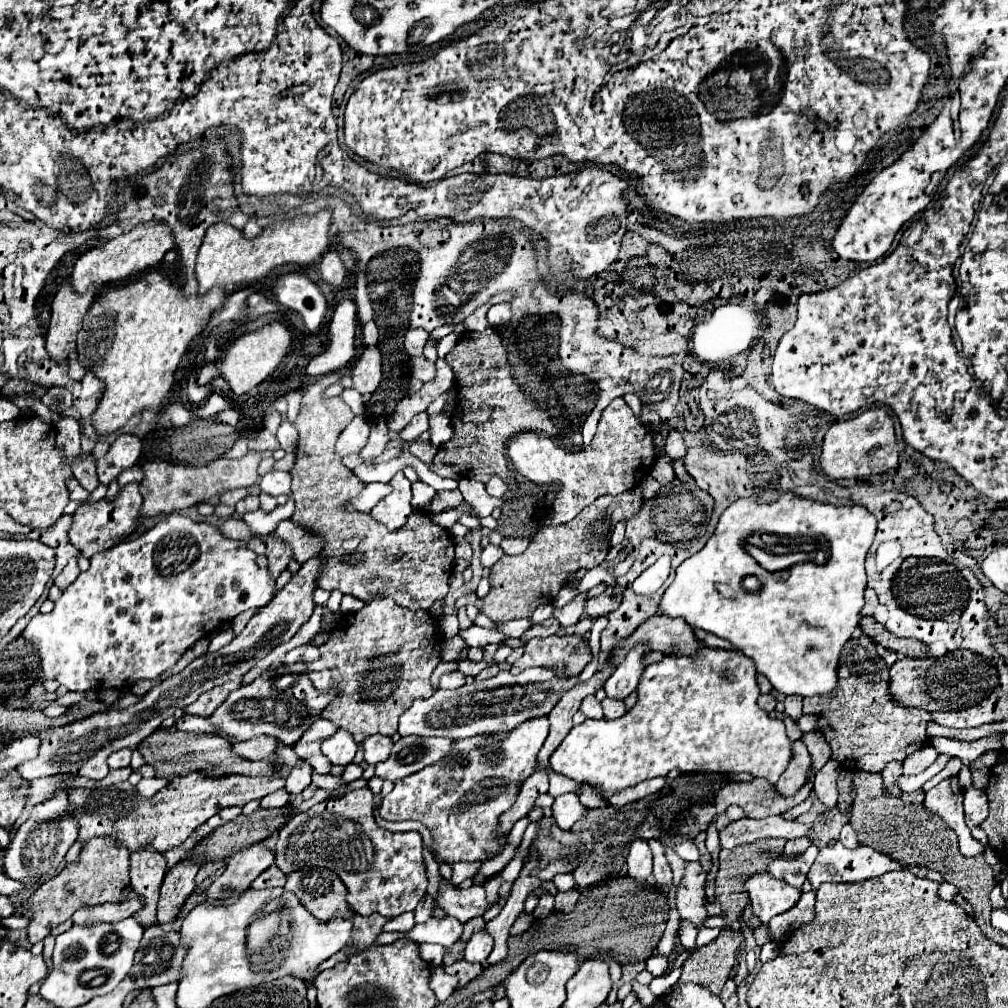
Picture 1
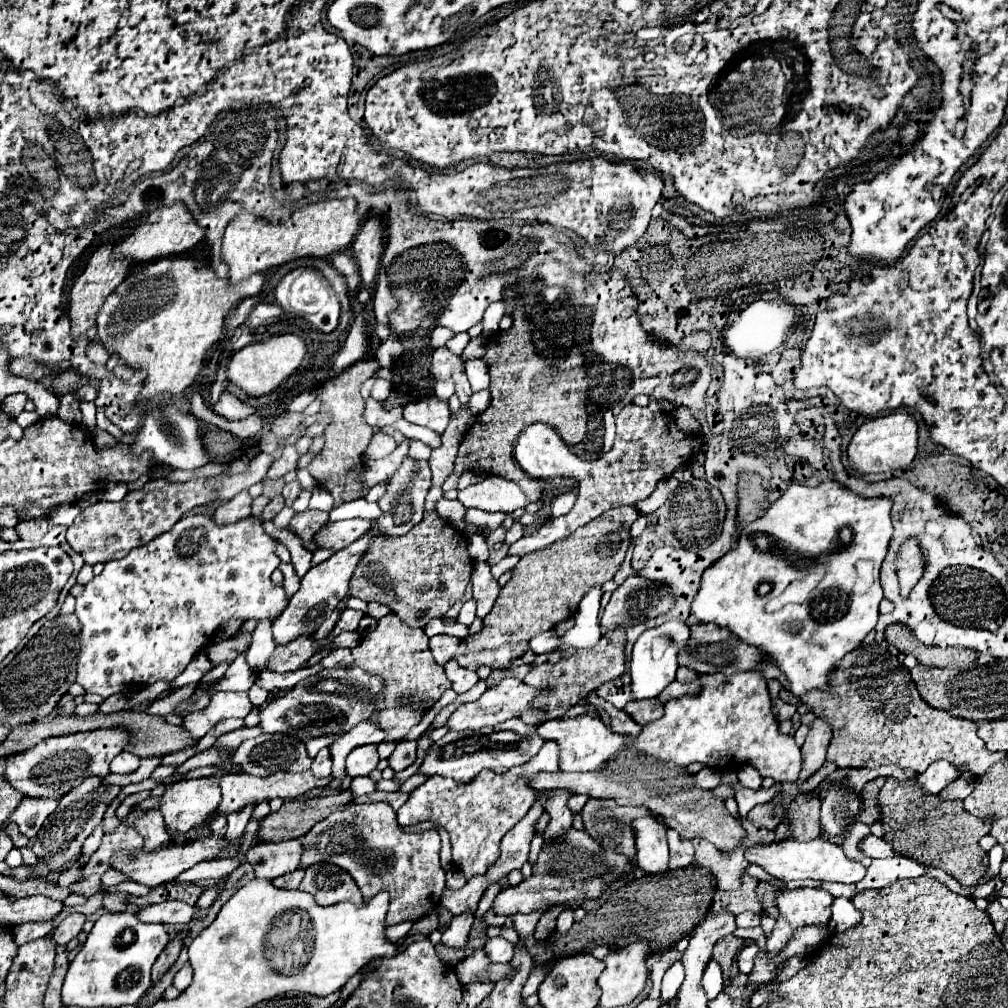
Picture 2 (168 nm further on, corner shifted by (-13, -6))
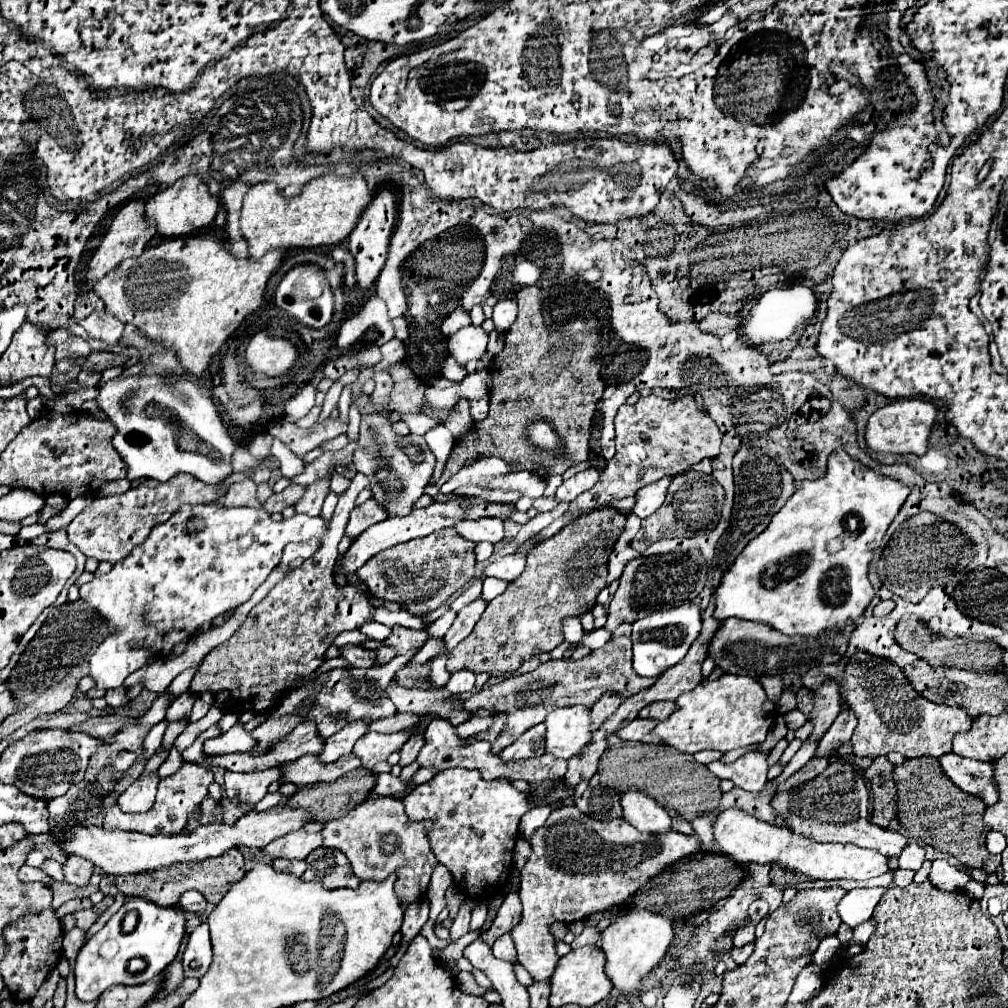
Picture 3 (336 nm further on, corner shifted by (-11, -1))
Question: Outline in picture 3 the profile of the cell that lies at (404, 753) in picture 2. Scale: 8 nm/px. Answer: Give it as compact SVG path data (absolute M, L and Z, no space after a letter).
M412 736L404 746L402 746L402 750L400 750L400 766L408 766L408 764L412 764L416 758L418 758L418 754L420 754L420 750L422 750L422 746L424 746L426 742L424 742L424 736Z

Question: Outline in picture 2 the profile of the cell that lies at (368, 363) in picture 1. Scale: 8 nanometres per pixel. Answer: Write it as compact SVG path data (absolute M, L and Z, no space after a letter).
M376 379L374 387L372 387L372 397L376 401L386 401L390 391L392 391L392 383L388 379Z

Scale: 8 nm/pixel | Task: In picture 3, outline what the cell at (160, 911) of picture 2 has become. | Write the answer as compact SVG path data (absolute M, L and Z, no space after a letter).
M190 890L190 892L186 892L186 894L180 898L180 908L186 910L186 912L204 914L204 912L206 912L206 898L204 898L200 892Z

